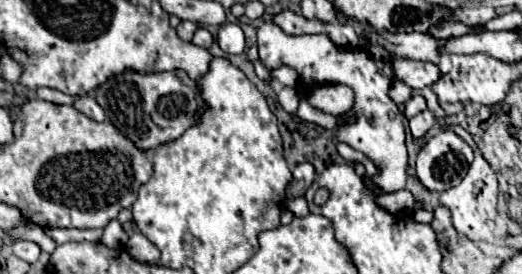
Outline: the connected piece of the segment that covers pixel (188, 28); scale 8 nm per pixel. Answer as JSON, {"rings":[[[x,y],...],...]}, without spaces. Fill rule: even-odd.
{"rings":[[[181,21],[181,23],[177,25],[177,35],[179,35],[181,39],[185,39],[185,41],[191,41],[195,29],[197,29],[197,23],[193,23],[193,21]]]}

